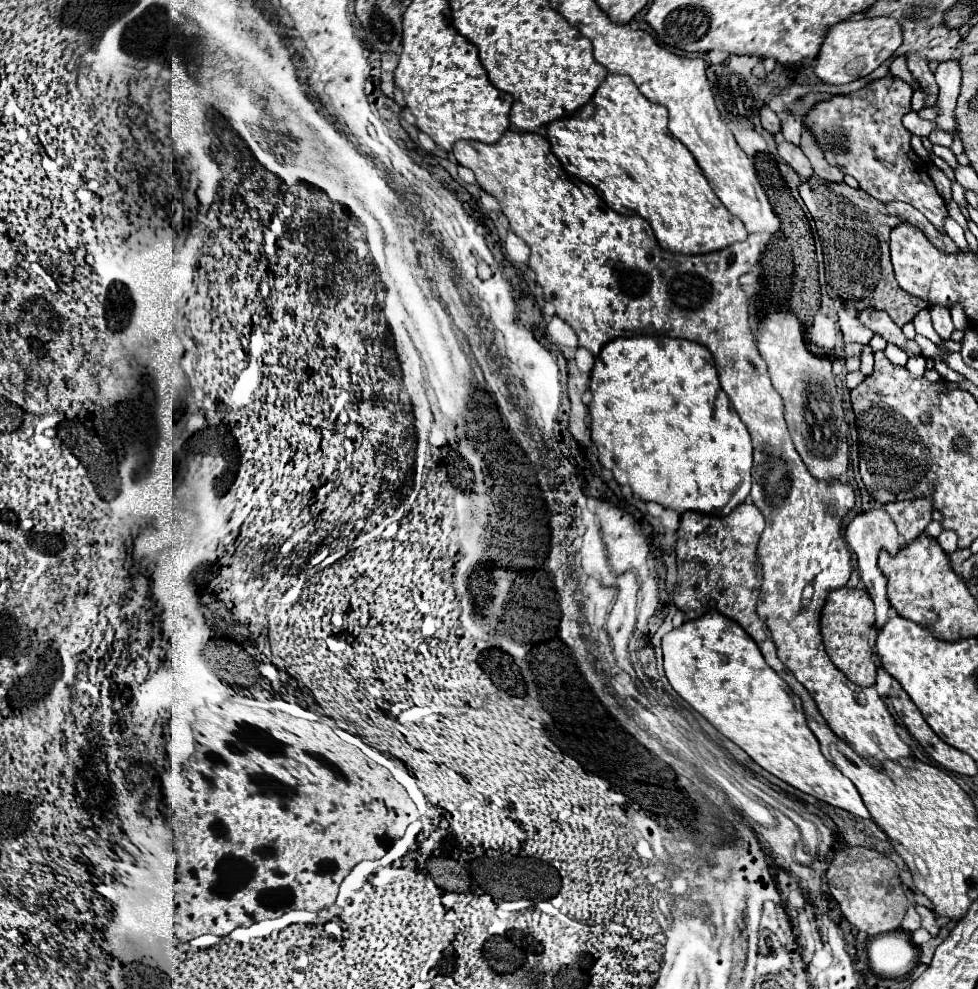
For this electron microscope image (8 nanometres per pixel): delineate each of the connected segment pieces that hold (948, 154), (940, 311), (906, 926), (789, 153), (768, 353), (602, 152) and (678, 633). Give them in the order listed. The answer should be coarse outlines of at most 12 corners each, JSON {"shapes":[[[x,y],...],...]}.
{"shapes":[[[934,145],[932,151],[954,170],[956,156],[950,148]],[[931,307],[933,327],[949,339],[953,321],[947,307]],[[909,907],[901,929],[913,933],[921,927],[915,907]],[[789,141],[777,145],[785,159],[799,173],[801,181],[813,175],[809,159],[799,145]],[[771,309],[757,347],[809,473],[849,467],[831,361]],[[609,73],[553,155],[663,249],[745,241],[667,109]],[[709,611],[661,647],[671,687],[757,765],[869,817],[787,683]]]}

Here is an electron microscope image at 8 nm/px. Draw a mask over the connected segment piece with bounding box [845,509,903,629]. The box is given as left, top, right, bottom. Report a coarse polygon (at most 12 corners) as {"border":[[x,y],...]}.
{"border":[[885,509],[857,513],[845,541],[855,551],[875,625],[889,619],[877,555],[895,555],[903,541]]}

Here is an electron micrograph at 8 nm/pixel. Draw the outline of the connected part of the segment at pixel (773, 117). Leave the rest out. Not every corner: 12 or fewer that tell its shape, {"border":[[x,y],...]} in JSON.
{"border":[[769,105],[759,109],[761,125],[769,133],[781,131],[781,119],[769,109]]}

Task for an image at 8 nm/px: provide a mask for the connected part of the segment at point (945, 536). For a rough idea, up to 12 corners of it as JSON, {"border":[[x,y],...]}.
{"border":[[945,529],[937,537],[939,545],[953,553],[957,549],[957,533]]}

